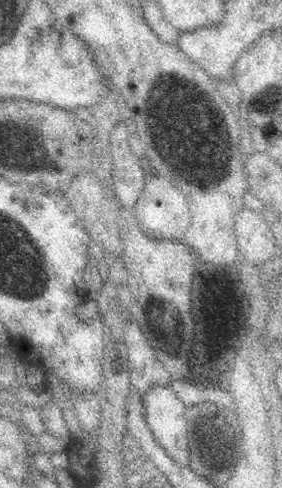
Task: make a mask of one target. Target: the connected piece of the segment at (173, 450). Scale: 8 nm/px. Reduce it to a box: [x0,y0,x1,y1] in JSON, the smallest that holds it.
[142,384,191,468]

